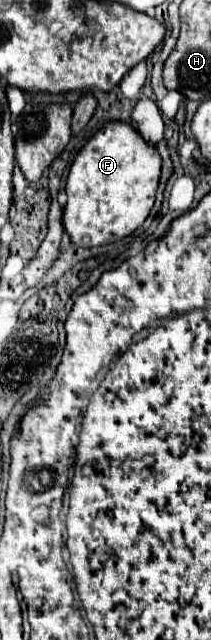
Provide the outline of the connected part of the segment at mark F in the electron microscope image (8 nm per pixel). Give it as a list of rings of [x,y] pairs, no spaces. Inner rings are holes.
[[[126,122],[104,124],[76,154],[66,178],[68,204],[62,224],[70,240],[82,248],[112,244],[132,234],[148,218],[160,182],[162,158],[138,130]]]

